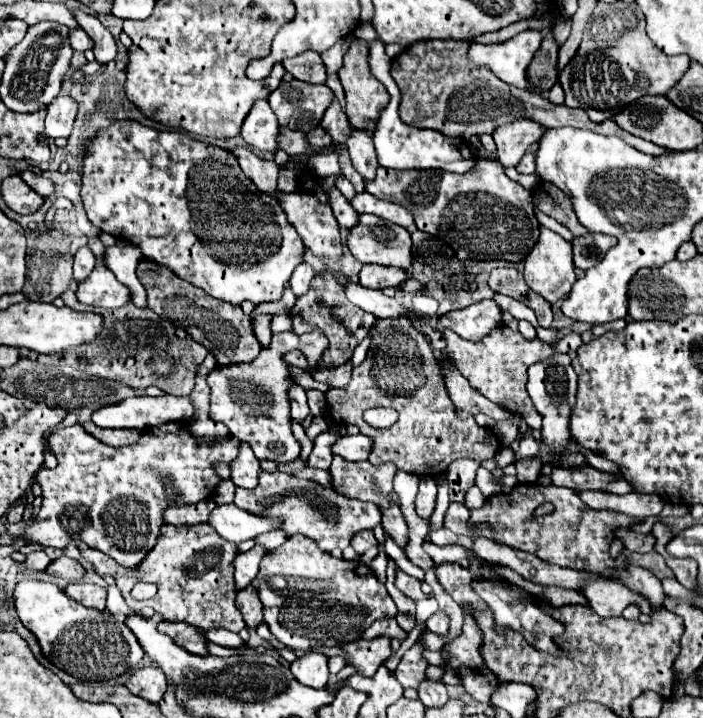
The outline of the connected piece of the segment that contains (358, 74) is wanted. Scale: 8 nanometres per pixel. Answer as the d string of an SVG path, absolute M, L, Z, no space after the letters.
M362 39L352 41L348 53L344 55L344 65L338 71L338 77L340 77L340 81L344 85L344 91L346 91L346 115L348 115L350 125L358 131L374 133L378 113L382 113L382 109L388 105L390 95L388 95L386 87L370 73L368 65L366 65L366 45L368 43L362 41Z

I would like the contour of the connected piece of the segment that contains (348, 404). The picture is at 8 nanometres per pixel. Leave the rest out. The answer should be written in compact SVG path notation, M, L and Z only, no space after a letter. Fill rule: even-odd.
M406 315L376 319L370 329L370 337L372 347L368 349L368 357L362 365L354 367L352 379L346 387L326 393L326 403L328 417L334 423L352 423L364 435L374 439L368 458L373 465L390 461L402 471L438 479L456 459L494 459L500 449L498 437L494 437L492 429L480 427L474 417L460 419L456 415L430 343ZM370 407L392 407L398 411L400 419L388 429L370 427L362 417L362 413Z

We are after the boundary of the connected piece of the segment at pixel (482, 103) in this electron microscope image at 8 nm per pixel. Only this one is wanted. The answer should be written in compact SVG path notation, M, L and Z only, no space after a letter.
M422 41L406 47L404 53L400 53L392 61L392 77L402 93L400 117L404 123L422 129L436 129L450 137L470 139L474 135L492 133L496 127L504 123L512 123L516 119L530 119L540 123L544 129L574 127L574 129L588 129L600 135L616 135L628 145L652 157L662 157L672 153L670 149L664 149L660 145L648 143L640 137L626 133L612 119L594 123L590 121L584 109L554 105L542 95L522 93L520 89L514 89L512 85L506 85L504 81L494 77L490 69L478 69L476 65L470 65L466 53L468 53L468 45L456 41Z

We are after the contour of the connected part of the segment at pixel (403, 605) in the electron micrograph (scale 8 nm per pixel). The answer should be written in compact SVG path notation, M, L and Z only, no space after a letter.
M388 565L388 581L386 581L386 589L390 593L390 597L394 599L396 607L398 607L398 615L396 621L404 631L412 631L416 625L416 603L412 599L408 599L404 593L400 593L394 585L394 573L396 569L392 565Z

